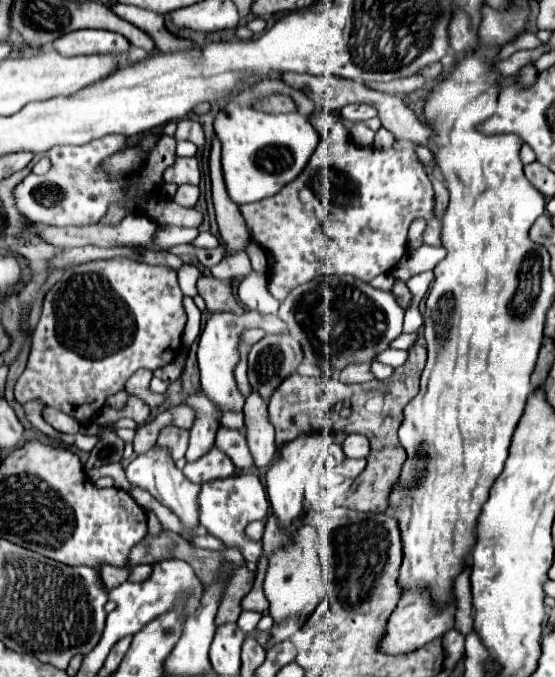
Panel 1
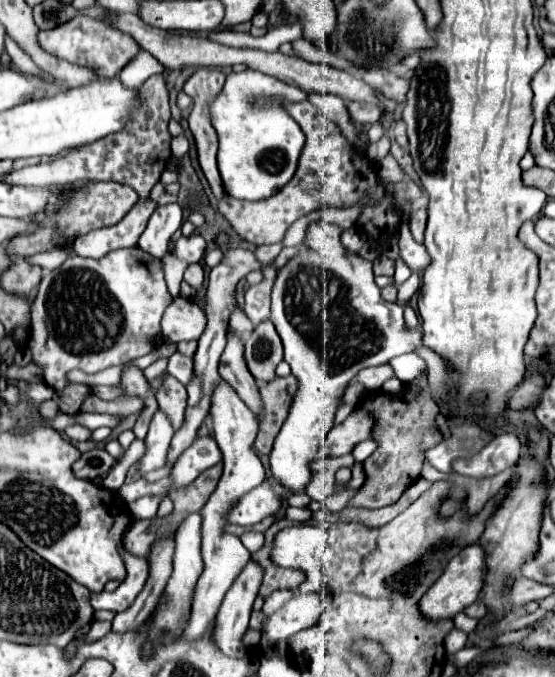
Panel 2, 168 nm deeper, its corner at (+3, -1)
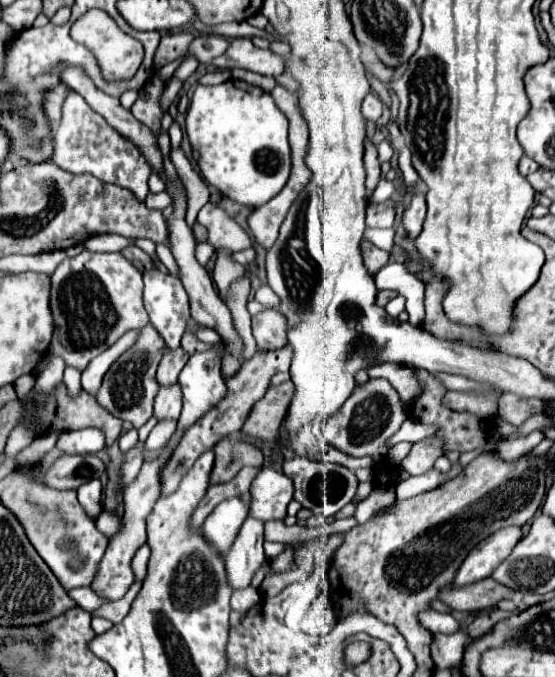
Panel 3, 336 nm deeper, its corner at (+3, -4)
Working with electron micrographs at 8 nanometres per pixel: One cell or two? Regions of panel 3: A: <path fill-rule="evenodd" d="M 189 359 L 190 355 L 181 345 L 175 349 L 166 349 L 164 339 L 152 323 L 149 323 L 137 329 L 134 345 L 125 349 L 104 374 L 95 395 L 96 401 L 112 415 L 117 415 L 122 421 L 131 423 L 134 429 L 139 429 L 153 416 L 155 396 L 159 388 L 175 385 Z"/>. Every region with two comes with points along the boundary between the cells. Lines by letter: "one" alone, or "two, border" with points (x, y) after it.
A: two, border (166, 349), (162, 353), (155, 373), (155, 378), (161, 386)

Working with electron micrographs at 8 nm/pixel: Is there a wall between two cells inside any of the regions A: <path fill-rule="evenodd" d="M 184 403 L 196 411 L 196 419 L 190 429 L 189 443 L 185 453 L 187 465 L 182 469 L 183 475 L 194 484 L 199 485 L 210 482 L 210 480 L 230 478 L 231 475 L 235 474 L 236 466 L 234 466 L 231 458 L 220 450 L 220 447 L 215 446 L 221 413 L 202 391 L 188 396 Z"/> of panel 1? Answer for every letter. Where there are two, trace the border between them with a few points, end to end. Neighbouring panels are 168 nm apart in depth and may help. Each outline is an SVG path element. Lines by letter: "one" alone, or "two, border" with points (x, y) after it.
A: two, border (215, 446), (194, 461), (187, 461)

